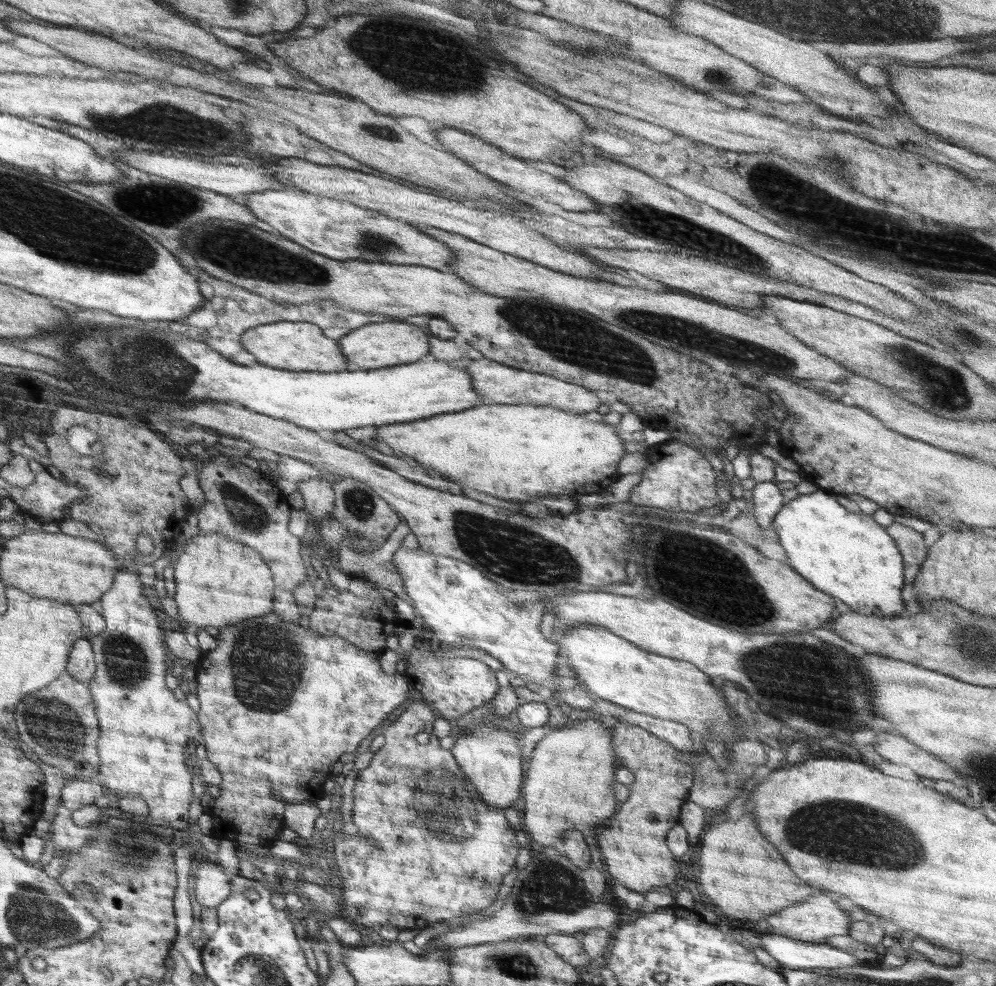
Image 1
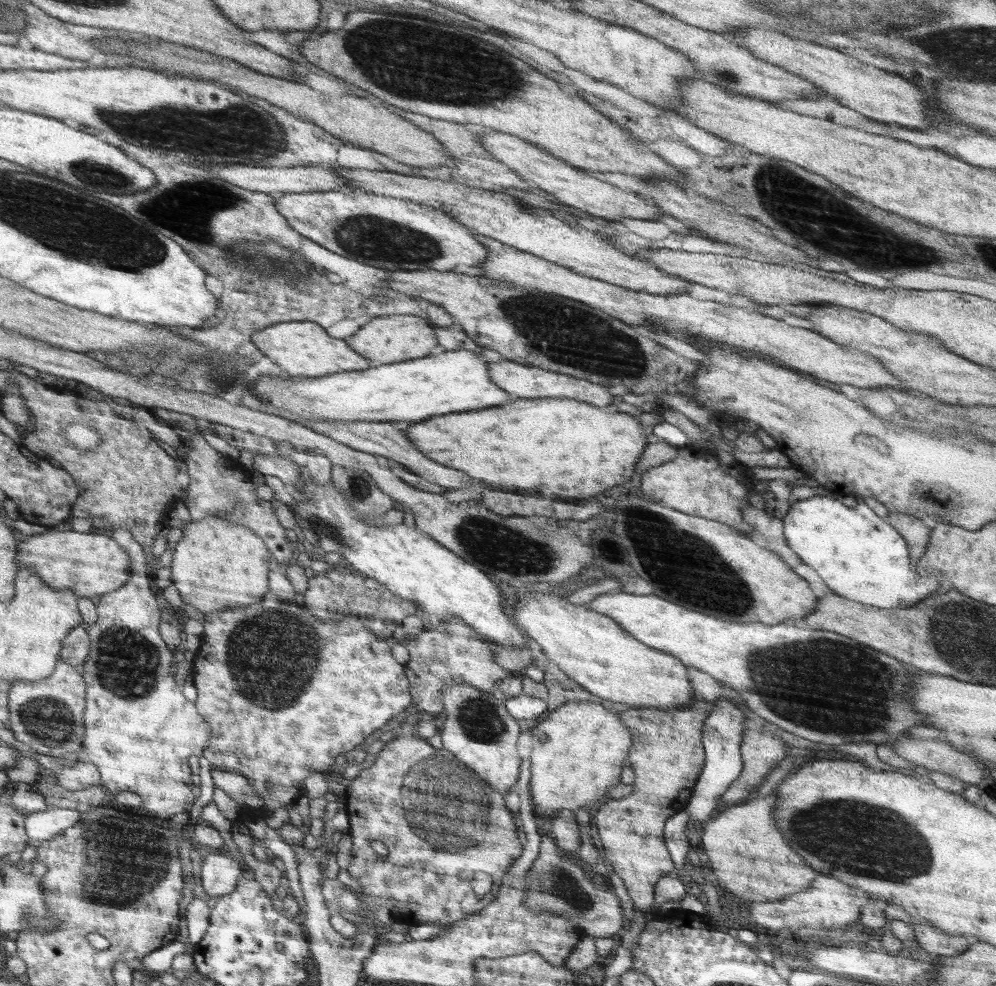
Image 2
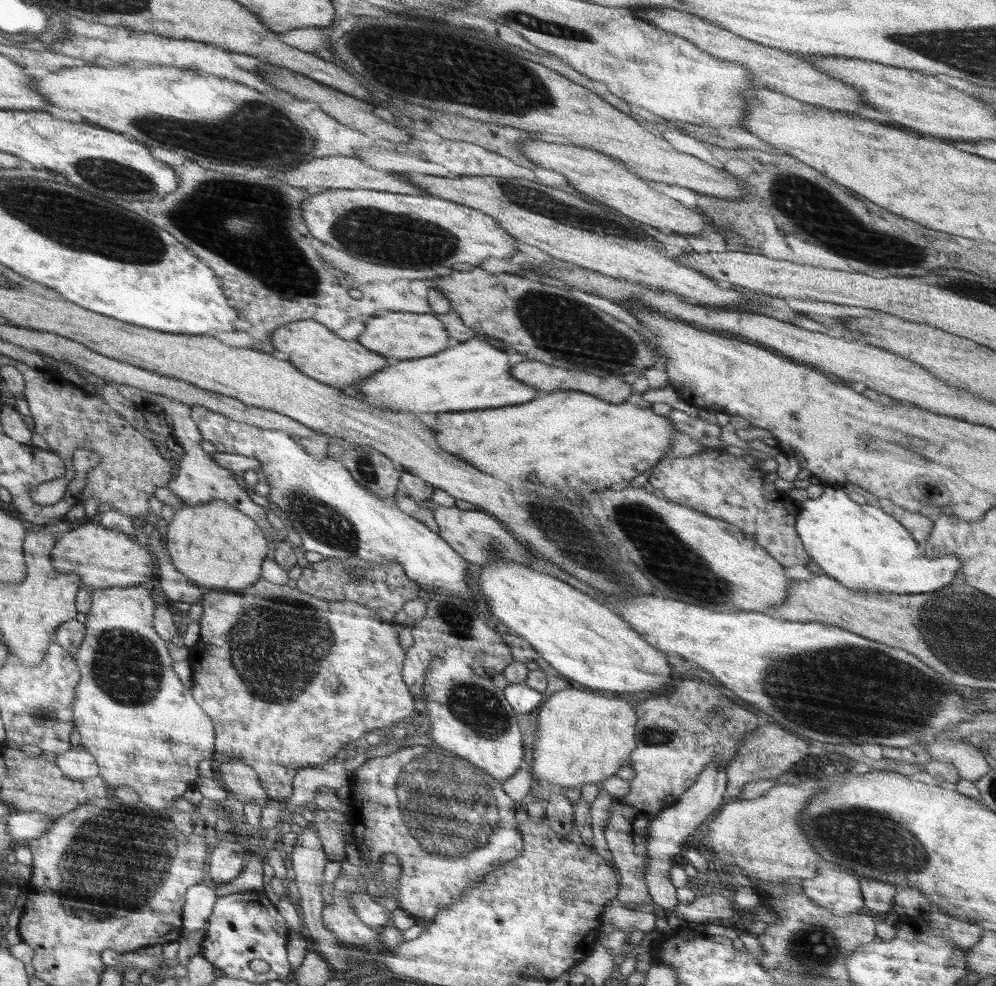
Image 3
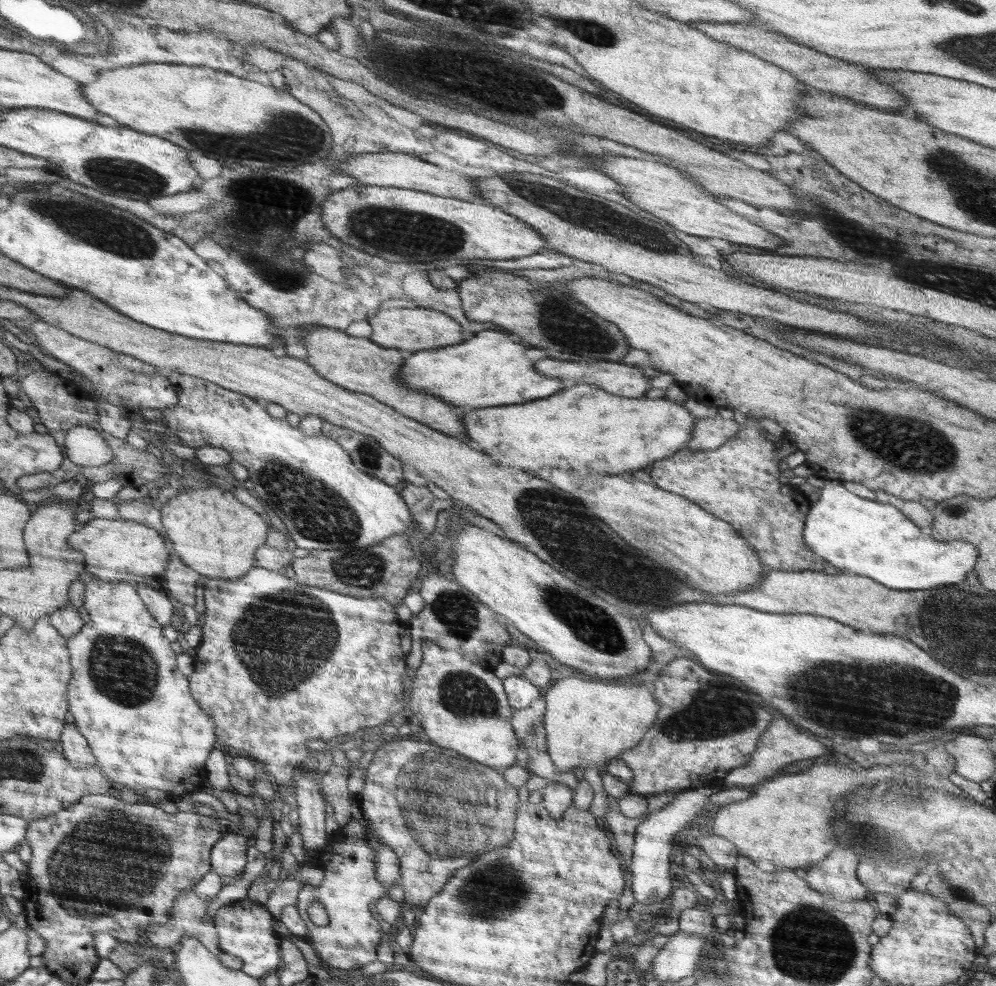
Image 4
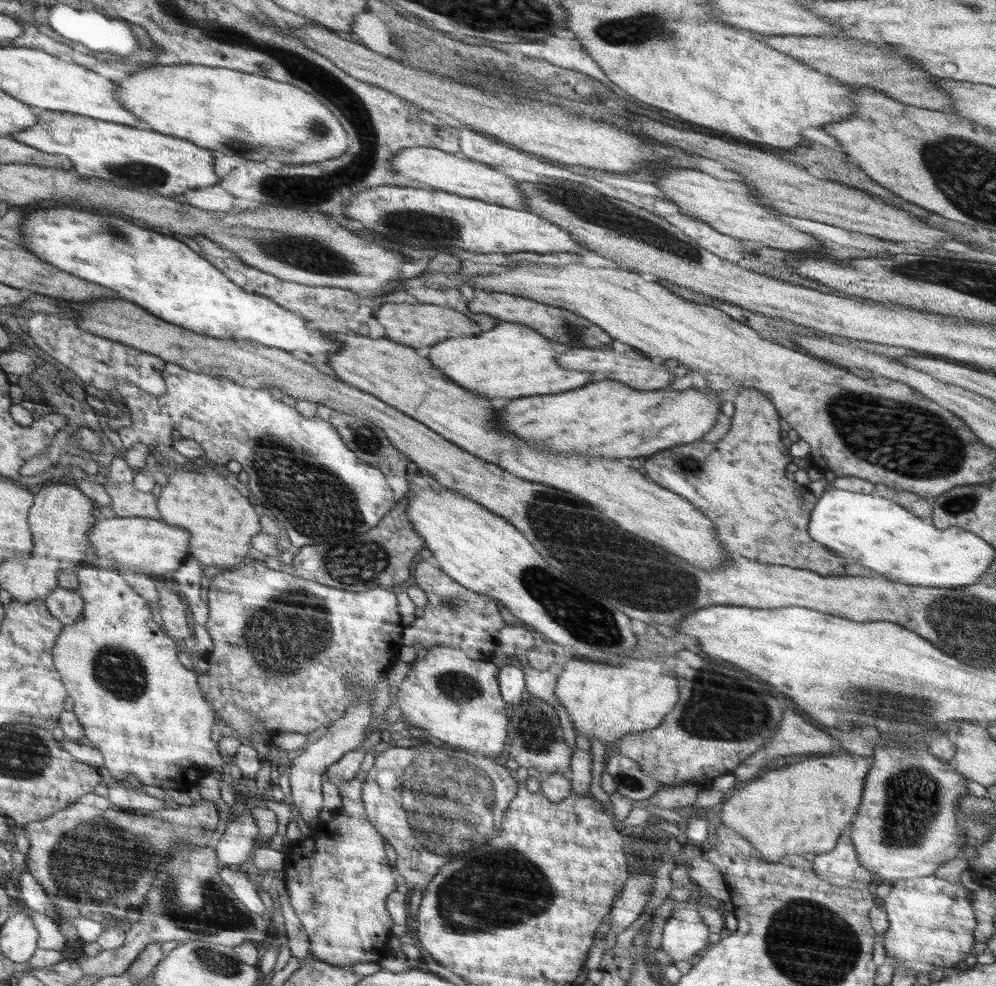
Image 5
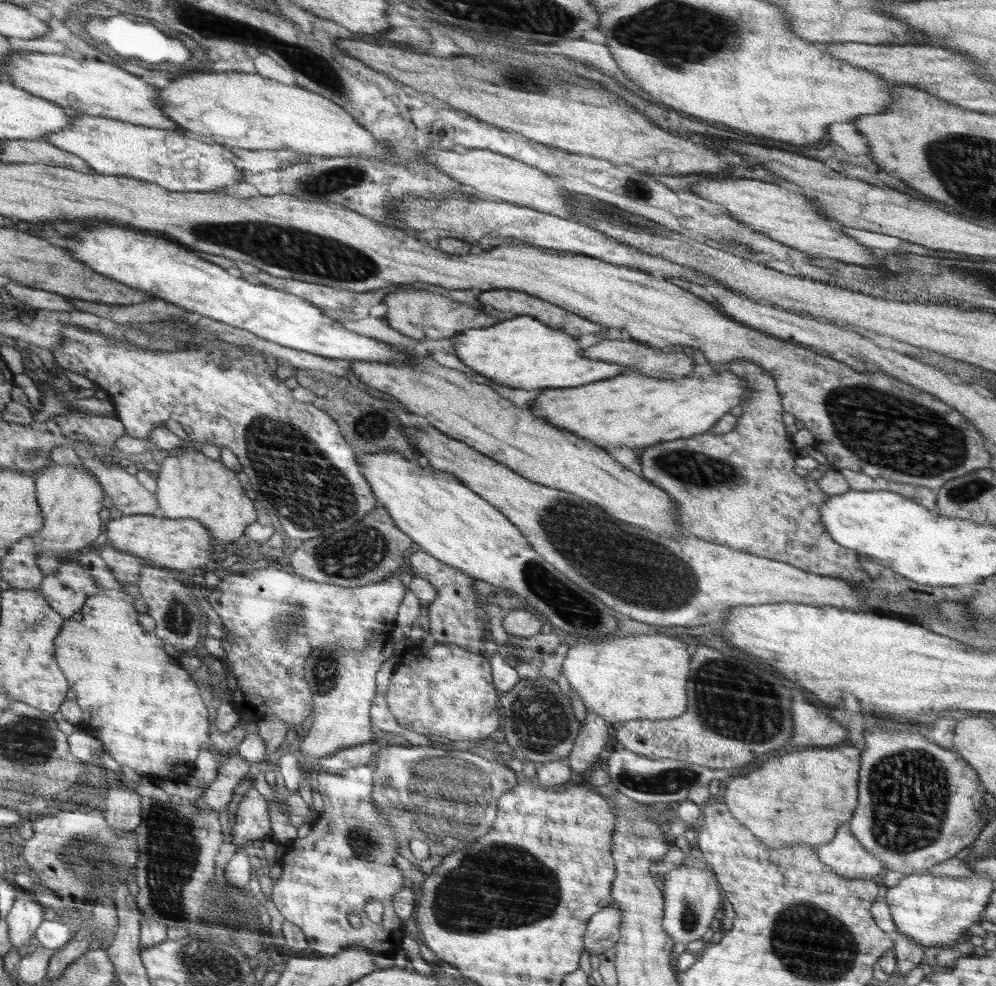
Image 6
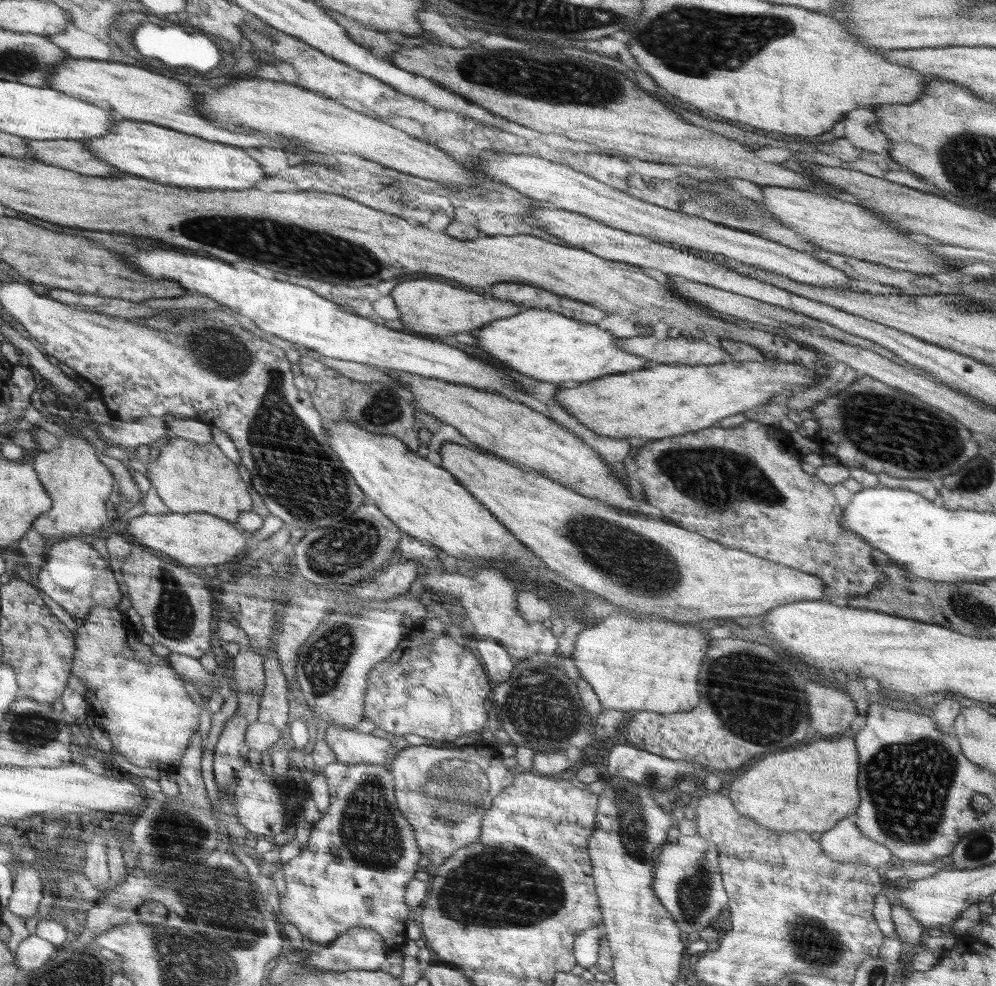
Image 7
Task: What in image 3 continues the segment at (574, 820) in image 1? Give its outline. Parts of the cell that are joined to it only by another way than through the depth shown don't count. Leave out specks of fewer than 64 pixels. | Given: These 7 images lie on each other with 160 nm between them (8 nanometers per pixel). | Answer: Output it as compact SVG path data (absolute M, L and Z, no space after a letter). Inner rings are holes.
M570 688L562 690L548 697L548 700L539 707L537 718L537 730L535 735L535 750L537 750L530 771L535 782L542 780L548 784L554 784L554 791L560 794L560 788L578 788L584 784L601 784L604 780L617 775L631 758L631 752L638 746L638 738L635 736L639 717L635 713L635 703L627 702L620 698L618 693L592 690L590 688Z

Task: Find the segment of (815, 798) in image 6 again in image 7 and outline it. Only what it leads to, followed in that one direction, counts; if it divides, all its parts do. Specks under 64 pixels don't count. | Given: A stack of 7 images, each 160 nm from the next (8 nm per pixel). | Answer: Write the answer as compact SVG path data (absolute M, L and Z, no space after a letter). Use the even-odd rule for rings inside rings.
M845 735L836 738L814 741L804 748L776 752L766 756L756 766L740 775L740 780L732 780L730 796L735 809L742 816L750 816L762 826L774 832L826 832L836 826L837 822L855 814L860 804L858 792L859 754L855 740Z

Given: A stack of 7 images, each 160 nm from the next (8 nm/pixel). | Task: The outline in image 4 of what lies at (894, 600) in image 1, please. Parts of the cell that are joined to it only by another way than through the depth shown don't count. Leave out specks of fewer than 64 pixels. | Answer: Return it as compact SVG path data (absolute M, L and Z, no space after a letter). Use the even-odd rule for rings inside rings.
M825 480L820 492L820 500L808 512L803 538L810 551L842 572L869 577L896 590L926 590L938 587L938 584L962 582L978 560L978 552L972 543L960 540L940 543L932 539L928 531L910 522L898 508L876 500L858 498L844 487L843 482Z

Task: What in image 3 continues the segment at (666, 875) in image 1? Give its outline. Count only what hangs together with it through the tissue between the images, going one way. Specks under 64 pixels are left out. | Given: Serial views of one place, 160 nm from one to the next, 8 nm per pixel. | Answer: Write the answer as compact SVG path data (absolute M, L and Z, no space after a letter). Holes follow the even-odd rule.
M687 676L680 683L677 683L678 681L679 677L666 689L666 695L654 694L652 698L635 703L635 713L639 717L635 732L638 746L631 752L632 764L629 765L635 770L635 777L629 781L630 791L626 797L620 797L612 805L604 829L605 841L612 853L613 863L622 876L623 887L619 890L619 901L628 908L633 908L633 904L651 904L655 908L654 914L658 917L661 926L667 917L666 910L660 905L655 905L645 881L650 823L661 810L679 801L682 794L693 786L697 776L709 762L714 761L727 766L736 754L740 740L744 740L744 735L767 723L763 718L736 706L732 699L722 695L710 678L698 680Z

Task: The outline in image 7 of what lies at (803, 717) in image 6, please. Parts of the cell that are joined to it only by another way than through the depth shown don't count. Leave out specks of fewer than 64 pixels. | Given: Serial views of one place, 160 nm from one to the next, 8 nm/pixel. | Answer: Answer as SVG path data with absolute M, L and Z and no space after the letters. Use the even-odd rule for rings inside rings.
M810 682L806 688L806 700L808 703L808 712L810 712L810 724L816 728L820 738L836 738L844 735L846 729L851 728L851 722L856 718L856 706L850 695L846 693L846 688L834 688L834 686L824 686Z

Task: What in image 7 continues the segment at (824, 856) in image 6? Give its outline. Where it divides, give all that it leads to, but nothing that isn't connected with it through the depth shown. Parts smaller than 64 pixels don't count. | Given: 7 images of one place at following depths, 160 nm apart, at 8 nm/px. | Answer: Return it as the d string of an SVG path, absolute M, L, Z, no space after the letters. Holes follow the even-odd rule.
M854 814L836 823L834 828L822 833L820 846L836 862L860 862L882 870L893 853L885 846L862 834L855 823Z

